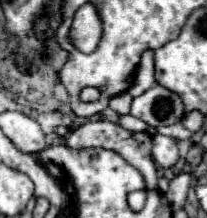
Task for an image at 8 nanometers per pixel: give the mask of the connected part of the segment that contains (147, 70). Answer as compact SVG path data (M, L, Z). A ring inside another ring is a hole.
M146 51L142 55L142 63L140 63L140 69L138 69L138 77L134 79L134 85L130 87L130 95L132 97L138 97L142 95L146 89L150 89L154 85L154 51Z

